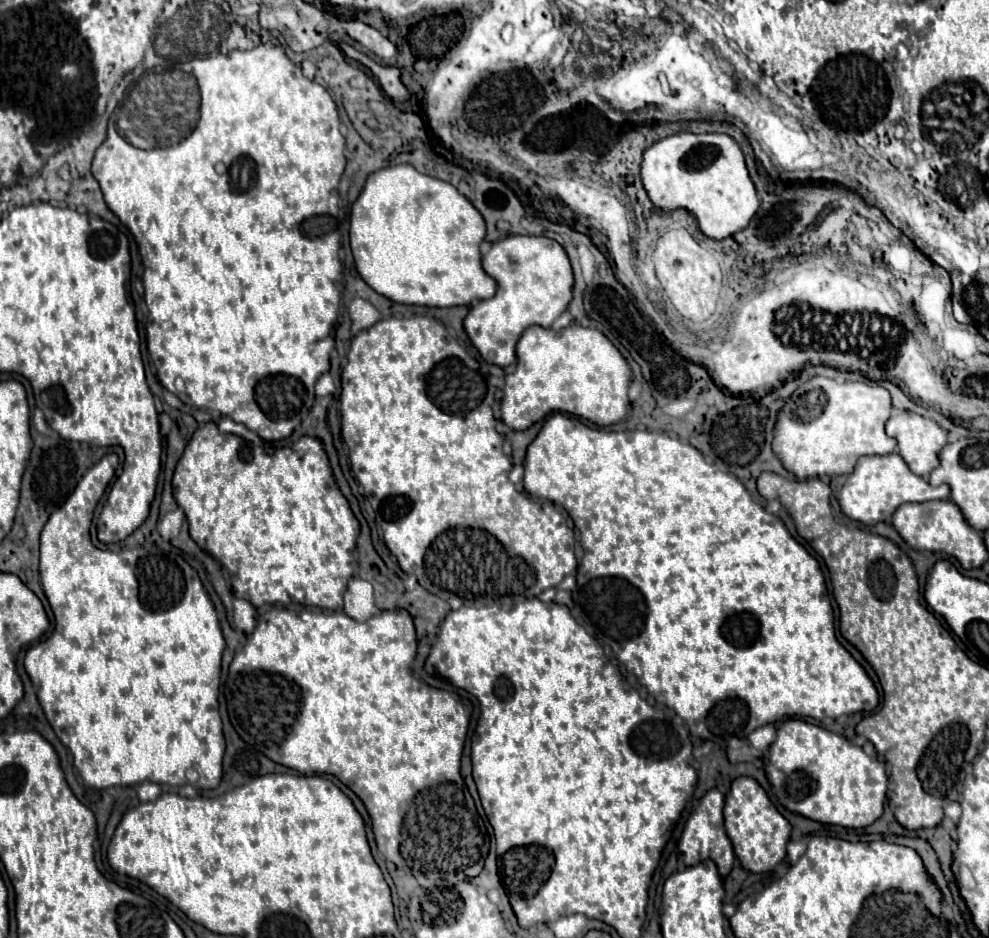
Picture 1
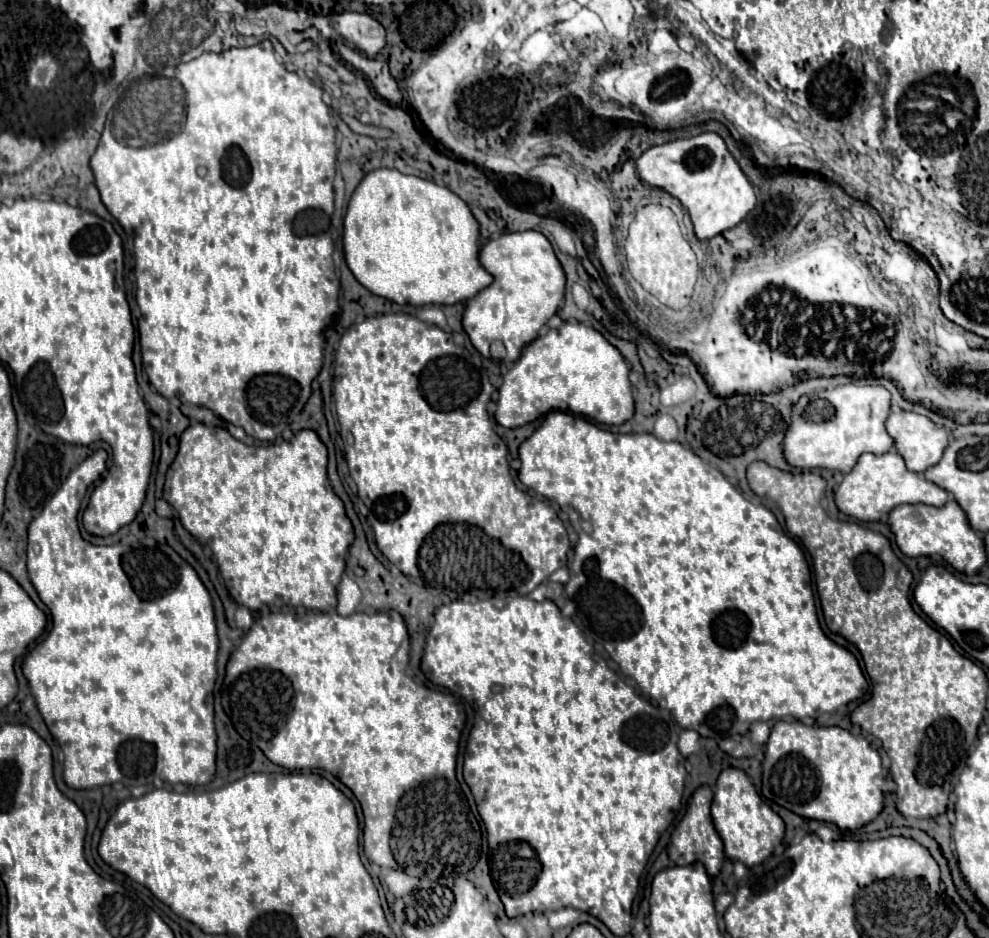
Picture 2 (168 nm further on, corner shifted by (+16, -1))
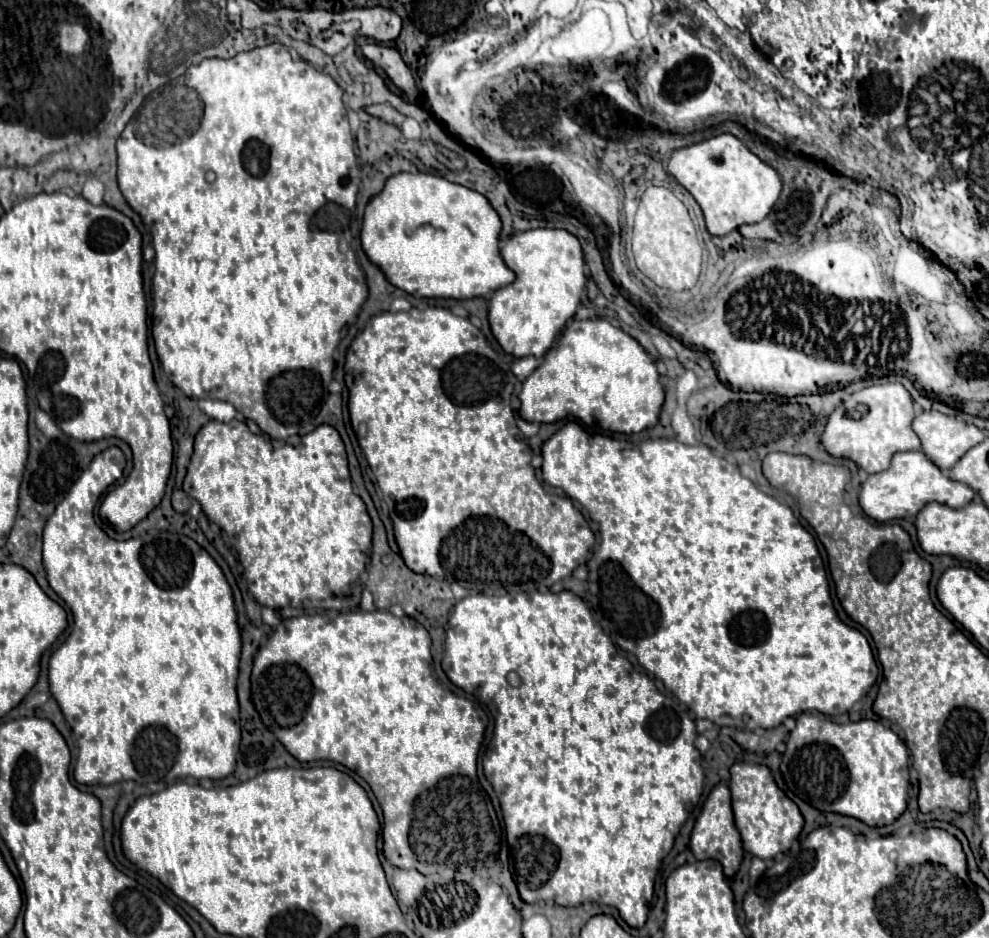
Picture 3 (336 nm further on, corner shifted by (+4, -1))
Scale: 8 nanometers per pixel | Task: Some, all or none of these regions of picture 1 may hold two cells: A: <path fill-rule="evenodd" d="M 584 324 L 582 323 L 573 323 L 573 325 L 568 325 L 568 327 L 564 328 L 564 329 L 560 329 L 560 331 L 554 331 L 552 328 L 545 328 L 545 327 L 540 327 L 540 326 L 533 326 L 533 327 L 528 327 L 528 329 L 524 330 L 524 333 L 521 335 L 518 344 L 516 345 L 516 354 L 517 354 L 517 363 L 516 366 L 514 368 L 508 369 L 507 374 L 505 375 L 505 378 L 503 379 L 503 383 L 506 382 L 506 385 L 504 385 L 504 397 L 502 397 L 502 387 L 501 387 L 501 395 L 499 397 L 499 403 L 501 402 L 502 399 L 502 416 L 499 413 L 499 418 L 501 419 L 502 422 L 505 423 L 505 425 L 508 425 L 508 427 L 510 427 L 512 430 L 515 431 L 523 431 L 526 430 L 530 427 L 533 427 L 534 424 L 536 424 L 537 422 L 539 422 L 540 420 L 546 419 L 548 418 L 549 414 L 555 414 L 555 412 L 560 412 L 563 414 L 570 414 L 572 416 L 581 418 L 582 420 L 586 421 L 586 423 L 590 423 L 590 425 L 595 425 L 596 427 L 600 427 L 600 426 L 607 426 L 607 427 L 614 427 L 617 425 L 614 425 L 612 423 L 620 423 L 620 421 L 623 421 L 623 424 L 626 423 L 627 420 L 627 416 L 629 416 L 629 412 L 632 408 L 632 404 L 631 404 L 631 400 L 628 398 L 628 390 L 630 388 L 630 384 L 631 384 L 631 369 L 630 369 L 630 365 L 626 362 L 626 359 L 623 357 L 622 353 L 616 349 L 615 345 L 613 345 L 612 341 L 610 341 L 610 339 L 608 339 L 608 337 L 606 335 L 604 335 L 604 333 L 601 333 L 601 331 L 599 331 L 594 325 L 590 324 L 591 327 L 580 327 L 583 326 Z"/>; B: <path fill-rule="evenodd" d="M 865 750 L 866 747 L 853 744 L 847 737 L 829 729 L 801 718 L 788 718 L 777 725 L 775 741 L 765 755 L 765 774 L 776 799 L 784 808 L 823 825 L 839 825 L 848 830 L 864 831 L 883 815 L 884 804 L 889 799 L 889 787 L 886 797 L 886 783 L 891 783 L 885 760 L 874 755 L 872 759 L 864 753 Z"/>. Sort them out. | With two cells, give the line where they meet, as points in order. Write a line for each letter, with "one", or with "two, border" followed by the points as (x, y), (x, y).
A: one
B: one

